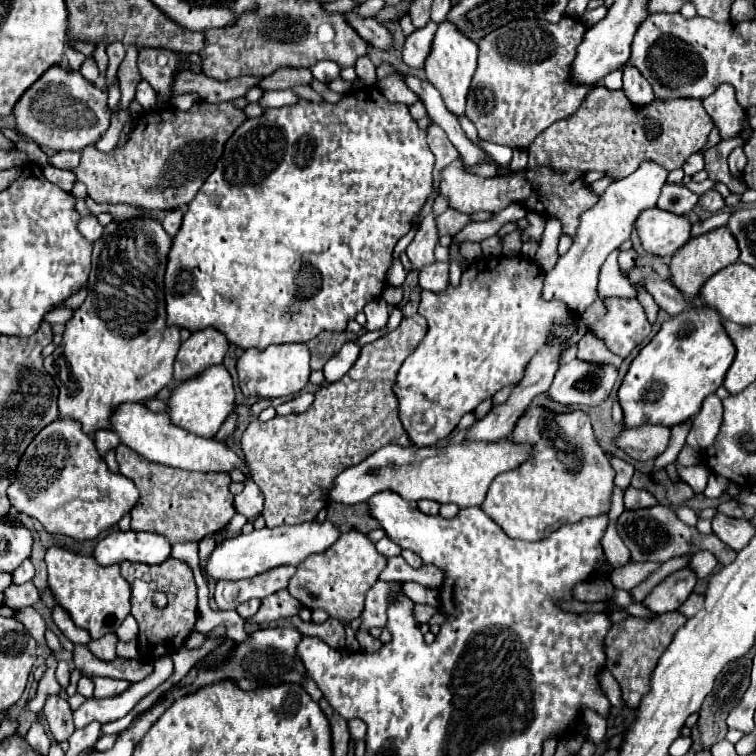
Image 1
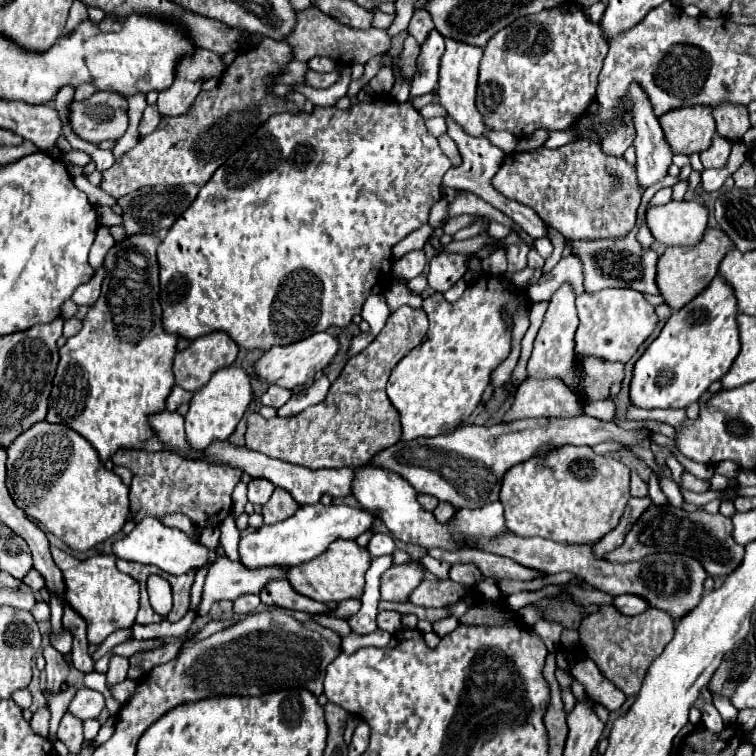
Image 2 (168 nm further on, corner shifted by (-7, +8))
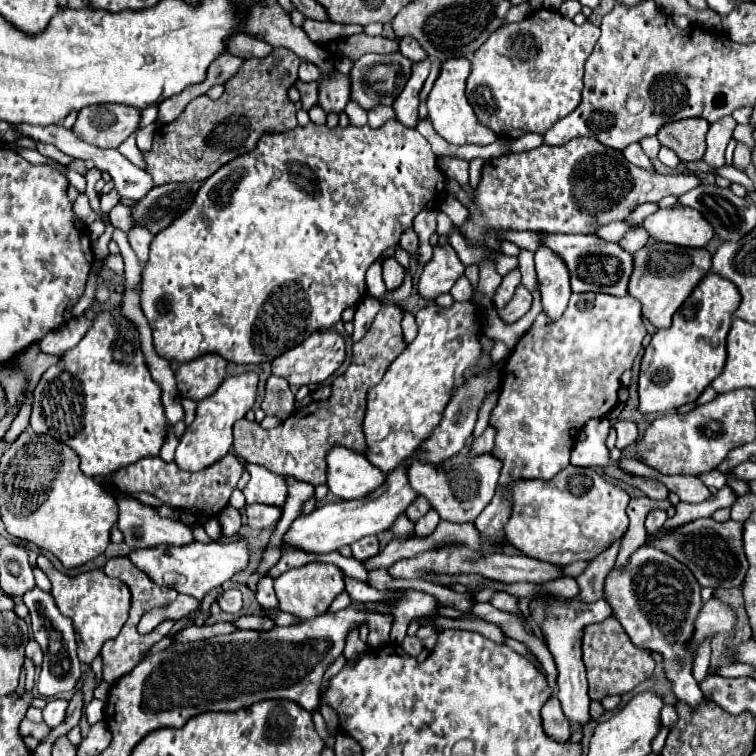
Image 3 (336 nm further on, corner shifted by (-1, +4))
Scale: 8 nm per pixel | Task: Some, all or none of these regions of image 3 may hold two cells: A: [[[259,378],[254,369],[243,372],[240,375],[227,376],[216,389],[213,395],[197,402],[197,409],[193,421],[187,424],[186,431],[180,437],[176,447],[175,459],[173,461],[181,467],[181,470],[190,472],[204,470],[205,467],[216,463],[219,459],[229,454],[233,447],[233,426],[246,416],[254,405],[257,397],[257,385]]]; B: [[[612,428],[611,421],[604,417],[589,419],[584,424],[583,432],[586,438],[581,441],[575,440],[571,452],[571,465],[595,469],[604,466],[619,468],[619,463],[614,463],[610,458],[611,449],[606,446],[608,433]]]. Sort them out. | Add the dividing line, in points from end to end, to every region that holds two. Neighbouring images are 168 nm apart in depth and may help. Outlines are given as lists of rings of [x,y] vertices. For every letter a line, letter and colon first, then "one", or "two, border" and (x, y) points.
A: one
B: one

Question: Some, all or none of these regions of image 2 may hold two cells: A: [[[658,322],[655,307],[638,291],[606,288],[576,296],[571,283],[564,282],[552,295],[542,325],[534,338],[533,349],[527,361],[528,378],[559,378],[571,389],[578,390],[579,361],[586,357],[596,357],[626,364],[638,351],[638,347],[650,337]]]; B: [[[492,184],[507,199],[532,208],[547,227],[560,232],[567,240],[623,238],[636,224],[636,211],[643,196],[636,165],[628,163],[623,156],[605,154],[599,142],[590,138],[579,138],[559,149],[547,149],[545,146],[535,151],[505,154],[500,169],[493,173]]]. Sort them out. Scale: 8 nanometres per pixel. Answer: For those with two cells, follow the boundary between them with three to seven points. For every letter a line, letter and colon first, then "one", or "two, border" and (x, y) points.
A: two, border (577, 296), (574, 299), (578, 319), (574, 334), (574, 357), (577, 362)
B: one

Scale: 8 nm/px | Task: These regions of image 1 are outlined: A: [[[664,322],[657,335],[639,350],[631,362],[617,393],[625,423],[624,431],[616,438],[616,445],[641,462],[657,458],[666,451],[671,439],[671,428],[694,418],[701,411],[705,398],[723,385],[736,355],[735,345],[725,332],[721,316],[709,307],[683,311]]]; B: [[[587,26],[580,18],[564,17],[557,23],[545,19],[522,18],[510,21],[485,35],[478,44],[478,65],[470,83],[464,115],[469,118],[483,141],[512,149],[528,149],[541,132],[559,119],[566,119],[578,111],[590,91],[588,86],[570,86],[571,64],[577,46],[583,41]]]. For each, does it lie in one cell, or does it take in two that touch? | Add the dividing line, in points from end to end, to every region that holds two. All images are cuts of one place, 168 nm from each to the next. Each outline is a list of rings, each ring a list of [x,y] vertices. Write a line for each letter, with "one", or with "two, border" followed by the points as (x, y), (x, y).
A: two, border (624, 428), (632, 428), (645, 423), (662, 424), (670, 428)
B: one

